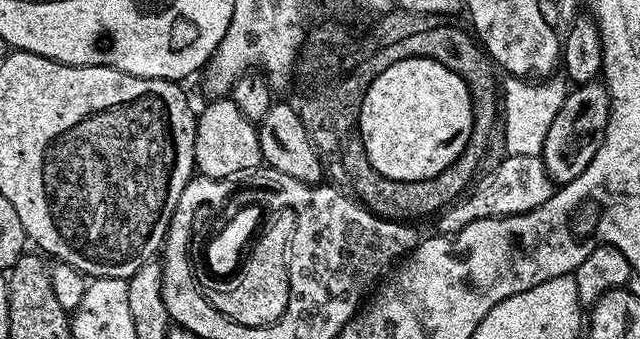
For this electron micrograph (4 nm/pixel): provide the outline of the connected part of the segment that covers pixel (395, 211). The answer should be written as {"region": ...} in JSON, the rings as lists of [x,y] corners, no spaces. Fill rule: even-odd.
{"region":[[[350,139],[342,147],[340,173],[345,173],[349,177],[349,186],[354,190],[356,201],[376,214],[378,218],[388,218],[394,222],[412,223],[412,218],[429,218],[440,215],[446,208],[454,205],[470,189],[469,174],[473,174],[473,166],[477,166],[477,146],[473,150],[466,147],[459,157],[443,172],[431,176],[427,180],[418,182],[404,182],[403,180],[391,180],[383,176],[383,172],[375,172],[371,160],[367,160],[365,146],[360,139]]]}

